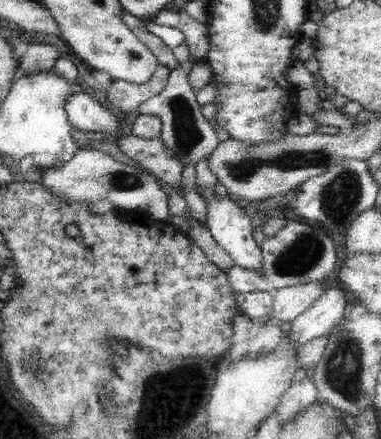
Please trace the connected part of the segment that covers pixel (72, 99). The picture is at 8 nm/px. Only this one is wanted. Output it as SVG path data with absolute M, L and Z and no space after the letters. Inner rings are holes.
M73 91L64 98L63 105L67 120L71 126L93 132L109 131L109 133L117 133L115 117L101 104L94 101L91 94L83 93L83 91Z

